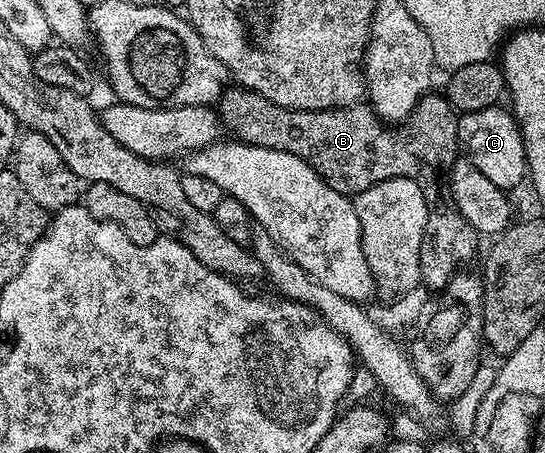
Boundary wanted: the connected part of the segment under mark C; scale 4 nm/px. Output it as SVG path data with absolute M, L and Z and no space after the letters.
M495 106L461 113L458 117L458 142L461 151L474 163L476 170L482 171L498 188L511 190L510 188L516 187L521 180L527 179L526 151L524 138L513 111L503 108Z

